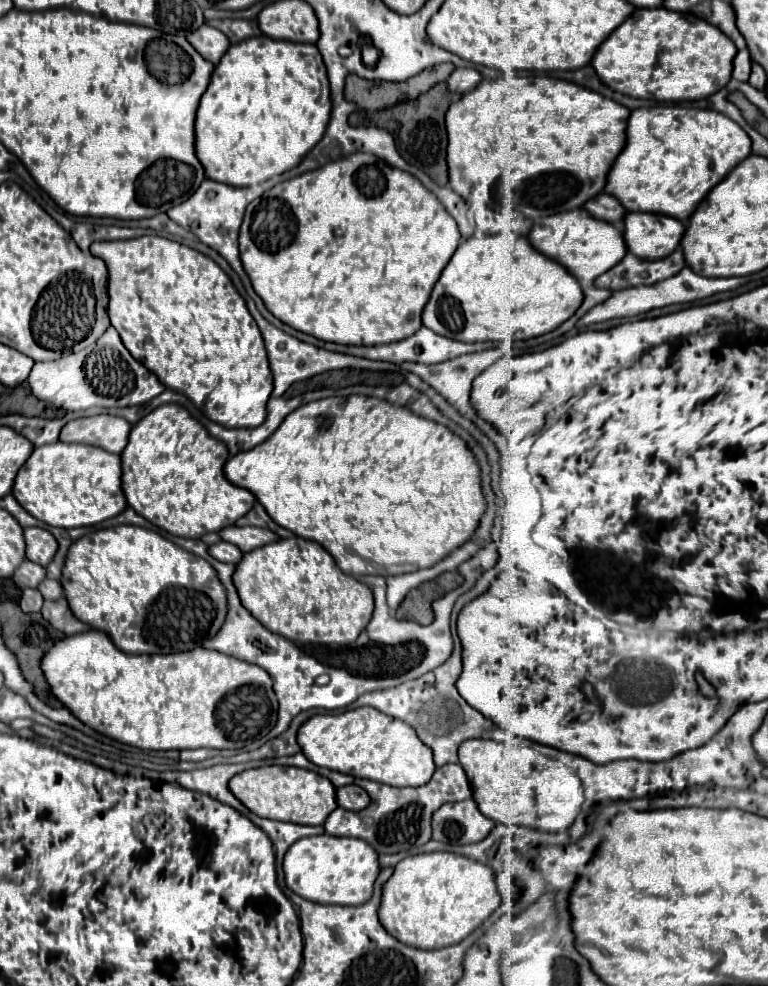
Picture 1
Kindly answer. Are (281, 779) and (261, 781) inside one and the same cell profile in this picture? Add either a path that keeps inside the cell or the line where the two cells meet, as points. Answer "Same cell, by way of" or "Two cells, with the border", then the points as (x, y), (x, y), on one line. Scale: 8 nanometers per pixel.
Same cell, by way of (270, 779)

